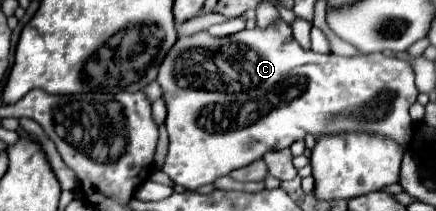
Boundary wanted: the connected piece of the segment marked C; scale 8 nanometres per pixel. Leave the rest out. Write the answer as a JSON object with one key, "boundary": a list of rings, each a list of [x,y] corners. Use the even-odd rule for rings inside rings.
{"boundary":[[[281,18],[275,20],[271,26],[267,28],[253,28],[253,30],[241,30],[237,34],[231,36],[223,36],[223,38],[213,38],[207,32],[197,32],[193,36],[185,36],[179,38],[175,42],[175,46],[171,46],[171,50],[167,52],[167,58],[163,60],[163,66],[159,66],[159,76],[157,82],[161,84],[163,90],[163,100],[167,104],[167,120],[165,120],[165,128],[169,132],[169,152],[165,158],[165,166],[163,172],[171,178],[173,184],[179,184],[187,190],[197,190],[205,184],[215,182],[221,176],[227,176],[231,170],[243,168],[259,158],[263,158],[263,154],[271,152],[271,150],[283,150],[289,148],[293,142],[297,140],[305,140],[307,132],[313,134],[315,138],[331,136],[331,134],[341,134],[341,132],[367,132],[367,134],[379,134],[383,138],[391,138],[395,144],[399,144],[401,148],[409,148],[411,140],[413,140],[413,120],[409,116],[409,106],[417,100],[417,86],[415,86],[415,72],[411,68],[411,64],[407,60],[401,60],[397,56],[385,56],[381,52],[375,54],[359,54],[359,56],[337,56],[337,54],[317,54],[313,50],[307,52],[299,52],[303,50],[299,46],[299,42],[293,38],[291,26],[287,22],[283,22]]]}

